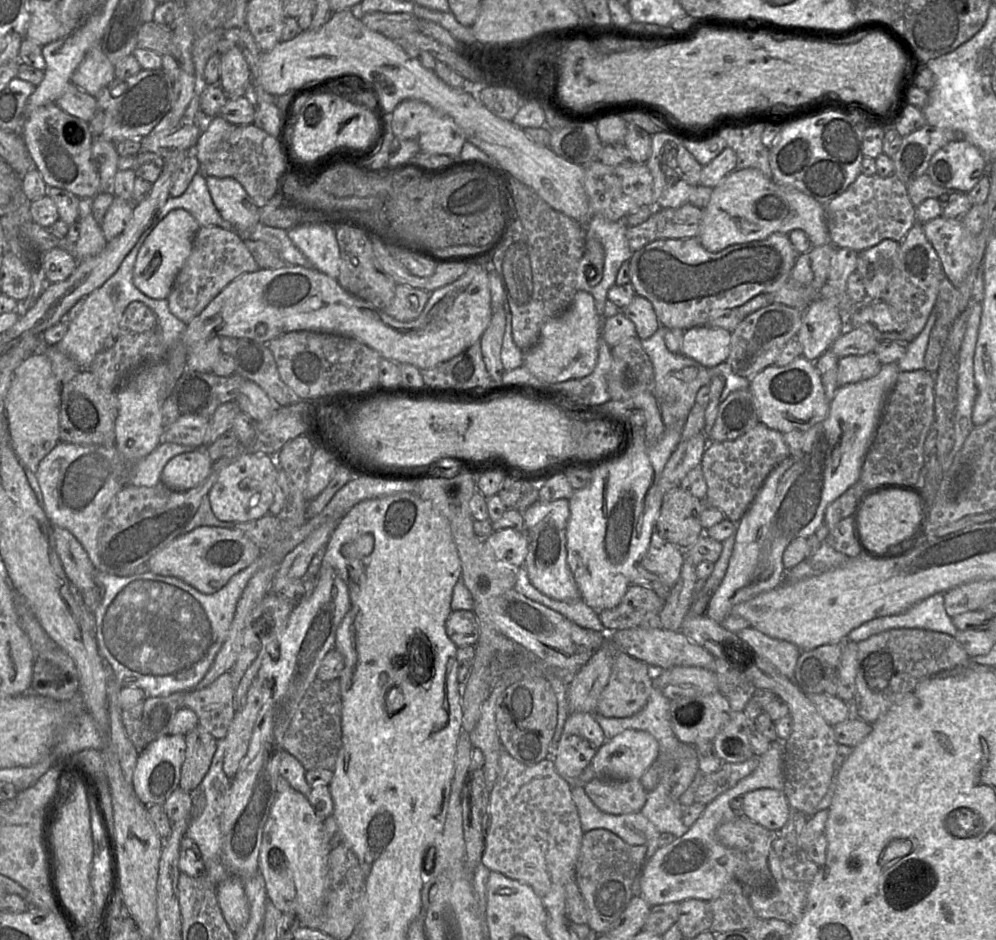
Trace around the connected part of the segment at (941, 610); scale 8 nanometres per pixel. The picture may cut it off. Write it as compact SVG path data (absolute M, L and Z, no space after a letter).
M936 593L900 614L878 617L863 623L850 631L848 641L860 642L883 631L902 628L931 630L953 637L958 632L945 610L944 593Z

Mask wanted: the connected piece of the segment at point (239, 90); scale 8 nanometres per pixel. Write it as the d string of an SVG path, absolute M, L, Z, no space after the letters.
M238 46L221 54L218 85L230 98L249 96L253 87L251 68Z

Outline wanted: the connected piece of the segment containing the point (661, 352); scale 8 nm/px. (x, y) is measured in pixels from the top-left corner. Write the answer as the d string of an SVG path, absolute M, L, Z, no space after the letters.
M660 326L654 335L648 339L641 340L641 345L654 368L655 384L662 384L662 377L667 376L669 372L680 372L684 368L690 368L690 366L697 368L698 366L687 356L675 354L666 347L664 337L669 329Z

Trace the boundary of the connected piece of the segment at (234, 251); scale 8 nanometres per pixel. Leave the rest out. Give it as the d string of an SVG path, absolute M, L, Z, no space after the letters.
M201 226L194 237L191 253L167 297L169 310L188 324L231 282L258 269L259 266L239 233L219 226Z

